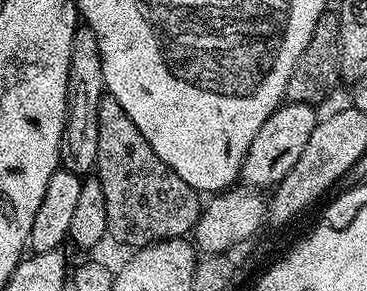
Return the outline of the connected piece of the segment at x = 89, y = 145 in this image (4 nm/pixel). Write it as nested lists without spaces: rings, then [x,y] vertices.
[[[86,26],[75,29],[73,50],[69,54],[69,82],[67,83],[67,124],[63,127],[63,141],[59,147],[62,171],[86,177],[97,162],[97,110],[105,95],[101,70],[101,46],[97,46],[97,34]]]

